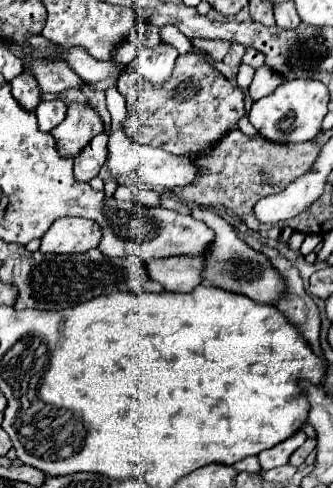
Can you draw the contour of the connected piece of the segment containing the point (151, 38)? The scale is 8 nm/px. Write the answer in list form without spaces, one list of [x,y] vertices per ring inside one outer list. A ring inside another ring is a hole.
[[[139,22],[139,24],[137,24],[137,32],[139,35],[145,37],[147,48],[153,48],[162,42],[160,29],[156,26]]]

